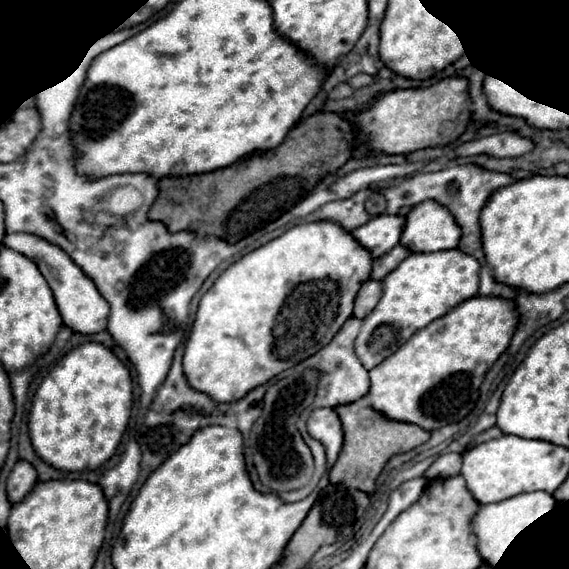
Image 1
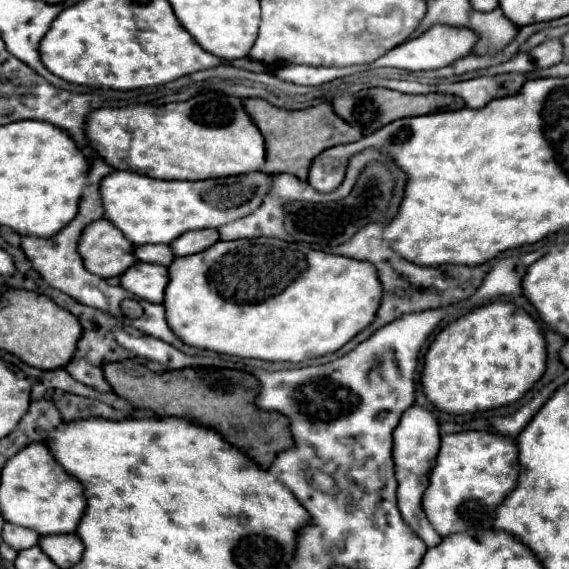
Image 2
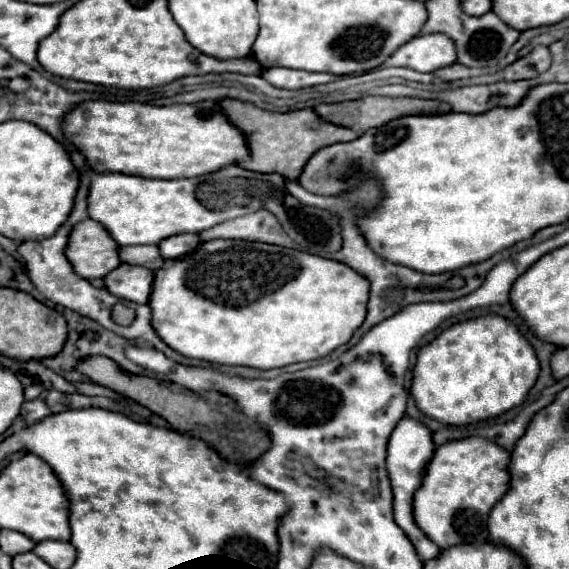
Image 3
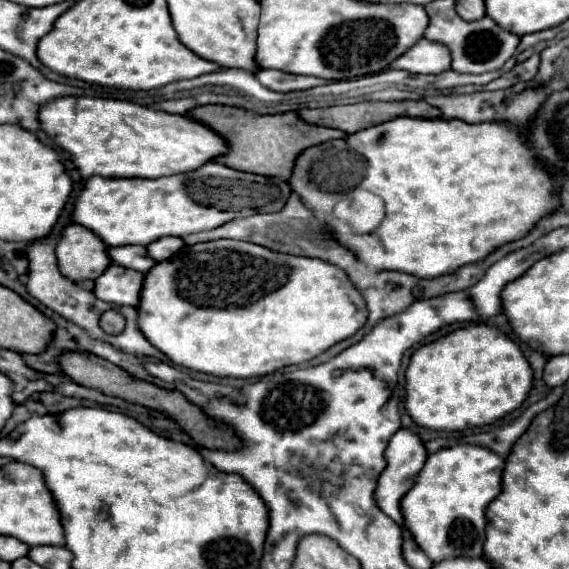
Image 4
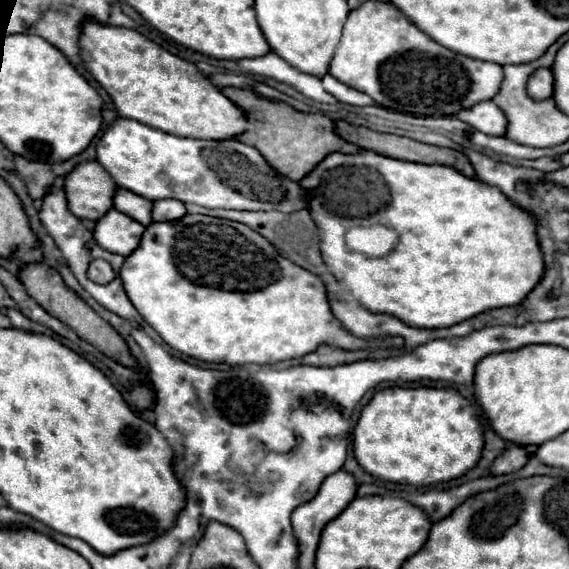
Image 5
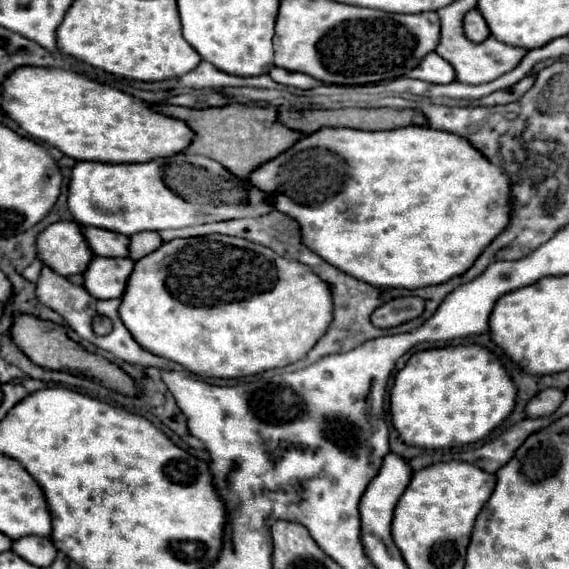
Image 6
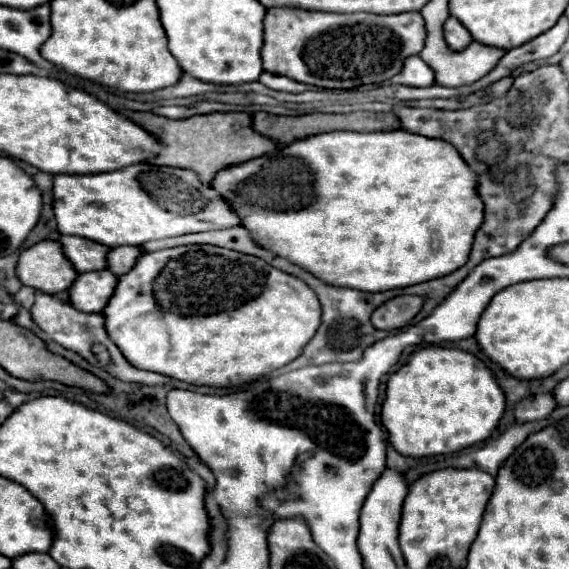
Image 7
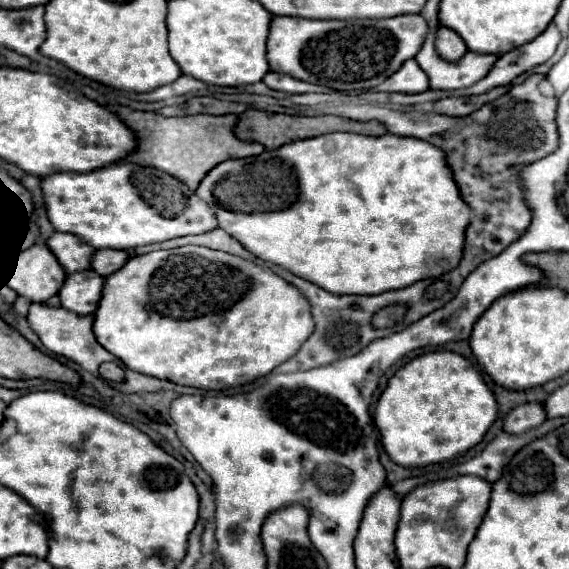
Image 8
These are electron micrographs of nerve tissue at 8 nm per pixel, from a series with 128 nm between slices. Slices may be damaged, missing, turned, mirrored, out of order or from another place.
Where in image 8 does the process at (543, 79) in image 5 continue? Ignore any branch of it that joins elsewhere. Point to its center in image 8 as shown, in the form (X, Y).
(448, 45)

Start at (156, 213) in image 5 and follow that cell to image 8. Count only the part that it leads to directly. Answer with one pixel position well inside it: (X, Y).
(105, 262)

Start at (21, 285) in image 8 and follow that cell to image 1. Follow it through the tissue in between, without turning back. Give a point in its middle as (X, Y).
(430, 228)

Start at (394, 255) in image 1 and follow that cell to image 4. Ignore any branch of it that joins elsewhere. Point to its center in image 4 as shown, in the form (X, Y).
(129, 257)

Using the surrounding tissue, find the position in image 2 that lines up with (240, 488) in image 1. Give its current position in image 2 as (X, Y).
(433, 186)

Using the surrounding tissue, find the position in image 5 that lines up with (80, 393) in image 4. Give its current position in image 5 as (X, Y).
(56, 323)

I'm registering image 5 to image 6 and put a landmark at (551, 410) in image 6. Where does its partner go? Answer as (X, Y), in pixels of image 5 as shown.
(499, 481)

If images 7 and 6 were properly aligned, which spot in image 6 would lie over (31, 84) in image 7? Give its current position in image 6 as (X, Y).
(45, 70)

